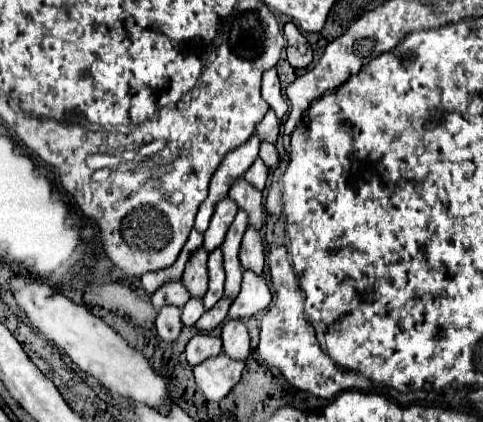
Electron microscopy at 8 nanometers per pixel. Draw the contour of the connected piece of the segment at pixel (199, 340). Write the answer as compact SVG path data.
M199 333L195 335L189 343L187 343L187 349L185 349L185 355L187 355L187 361L189 365L197 365L197 363L203 363L205 359L209 357L217 357L221 353L221 339L215 337L215 335L209 335L209 333Z

